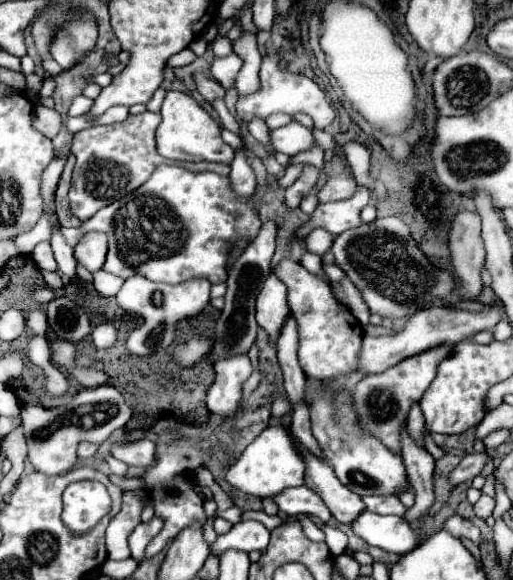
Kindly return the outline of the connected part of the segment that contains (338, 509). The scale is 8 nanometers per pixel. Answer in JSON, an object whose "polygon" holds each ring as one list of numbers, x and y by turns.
{"polygon":[[294,438,296,448,300,452,300,456,306,462,306,476,304,476,304,484,316,492,322,502,326,504,326,508,330,510,330,514,344,524,354,522,360,516,360,510,364,510,364,502,358,494,352,494,334,474,332,466,328,466,326,460,314,456,312,452,308,452,302,442,298,438]]}

